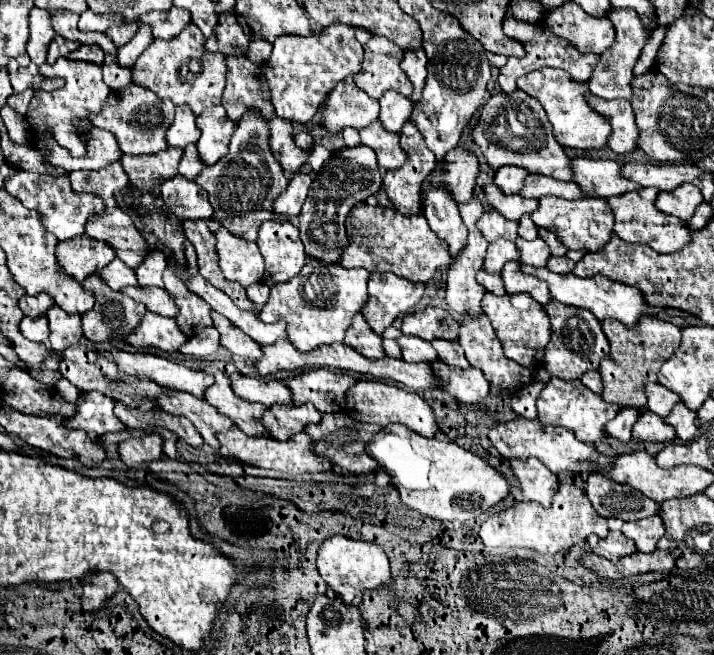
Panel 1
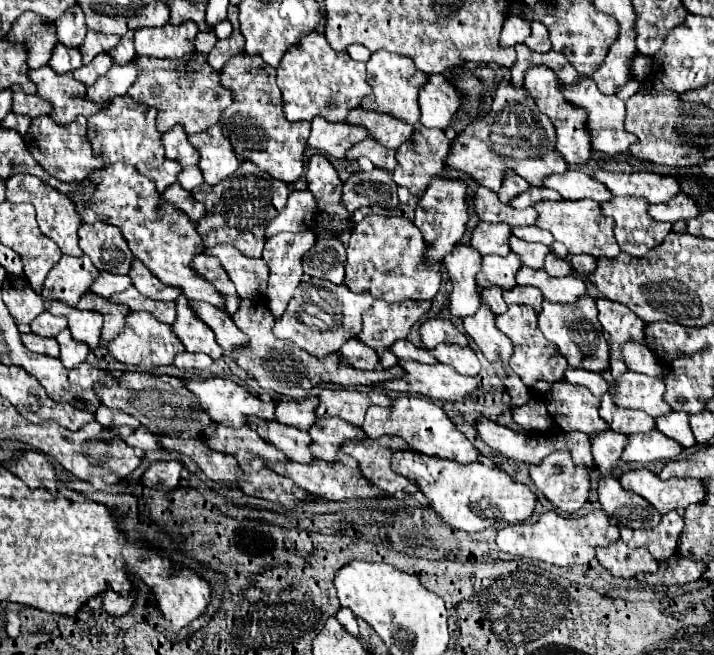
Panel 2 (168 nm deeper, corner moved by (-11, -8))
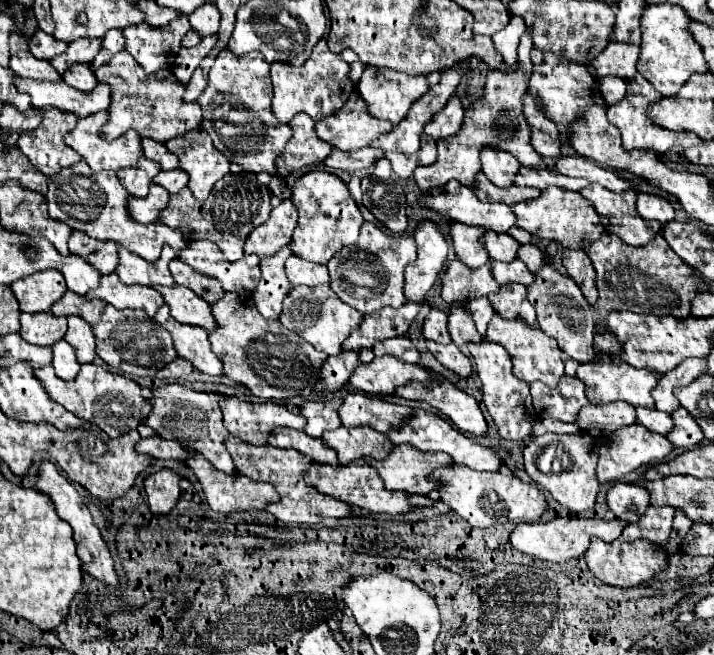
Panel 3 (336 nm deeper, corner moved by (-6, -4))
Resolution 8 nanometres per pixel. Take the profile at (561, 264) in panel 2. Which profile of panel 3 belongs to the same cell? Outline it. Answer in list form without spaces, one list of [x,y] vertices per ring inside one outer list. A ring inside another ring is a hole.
[[[524,244],[524,246],[518,250],[518,258],[520,258],[532,272],[536,272],[536,268],[540,268],[542,262],[544,262],[542,250],[540,250],[538,246],[534,246],[534,244]]]

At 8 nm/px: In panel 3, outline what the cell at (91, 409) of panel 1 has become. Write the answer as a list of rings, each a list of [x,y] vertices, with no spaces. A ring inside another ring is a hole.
[[[160,436],[140,440],[138,452],[150,454],[150,456],[154,456],[154,458],[164,458],[164,460],[180,460],[180,462],[186,462],[186,460],[188,460],[188,448],[184,448],[184,446],[178,444],[178,442],[164,440],[164,438],[160,438]]]

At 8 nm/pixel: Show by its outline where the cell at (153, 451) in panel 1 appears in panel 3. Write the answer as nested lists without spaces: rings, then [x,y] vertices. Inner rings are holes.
[[[160,470],[146,478],[144,488],[148,494],[148,506],[154,516],[166,516],[180,500],[180,478],[172,470]]]

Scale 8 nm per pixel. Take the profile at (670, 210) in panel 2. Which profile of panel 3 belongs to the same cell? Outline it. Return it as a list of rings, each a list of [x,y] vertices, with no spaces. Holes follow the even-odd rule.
[[[638,194],[636,210],[644,220],[656,220],[660,224],[666,224],[674,220],[674,206],[654,194]]]

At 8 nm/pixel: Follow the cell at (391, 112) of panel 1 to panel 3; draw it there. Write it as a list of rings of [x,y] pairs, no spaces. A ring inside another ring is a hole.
[[[352,92],[338,112],[316,122],[314,128],[318,138],[330,146],[340,150],[356,150],[370,146],[378,136],[390,132],[392,124],[388,120],[374,118],[368,112],[362,96],[358,92]]]

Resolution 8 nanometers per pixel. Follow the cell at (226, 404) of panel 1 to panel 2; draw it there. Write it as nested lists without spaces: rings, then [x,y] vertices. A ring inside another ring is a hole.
[[[249,416],[247,424],[269,444],[273,444],[275,448],[279,448],[289,460],[293,462],[311,462],[313,456],[307,450],[309,446],[309,434],[289,426],[289,424],[281,424],[275,420],[261,420],[257,416]]]

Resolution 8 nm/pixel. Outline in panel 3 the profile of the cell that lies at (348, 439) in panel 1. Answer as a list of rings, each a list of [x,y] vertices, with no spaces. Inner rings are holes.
[[[400,444],[394,448],[394,452],[390,452],[390,456],[386,456],[386,460],[382,462],[374,462],[368,460],[370,464],[374,464],[374,468],[378,468],[378,474],[384,480],[384,486],[390,490],[404,490],[408,494],[422,494],[428,496],[432,490],[438,490],[442,484],[438,484],[438,480],[432,480],[430,474],[432,470],[440,468],[440,466],[450,466],[452,458],[444,452],[422,452],[410,444]]]

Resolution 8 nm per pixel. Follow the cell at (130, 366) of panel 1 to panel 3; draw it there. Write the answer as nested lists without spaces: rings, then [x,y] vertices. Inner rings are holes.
[[[222,396],[220,404],[224,412],[224,426],[232,436],[244,440],[246,444],[266,446],[270,432],[280,426],[296,430],[306,428],[304,416],[296,410],[290,410],[282,402],[250,404],[242,402],[240,398]]]

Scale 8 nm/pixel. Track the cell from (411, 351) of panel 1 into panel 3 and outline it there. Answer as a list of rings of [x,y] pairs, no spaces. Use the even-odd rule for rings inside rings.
[[[398,336],[398,338],[390,338],[390,340],[382,340],[378,344],[372,346],[372,352],[374,356],[394,356],[402,362],[418,362],[420,360],[420,354],[418,350],[414,348],[414,344],[410,342],[408,336]]]

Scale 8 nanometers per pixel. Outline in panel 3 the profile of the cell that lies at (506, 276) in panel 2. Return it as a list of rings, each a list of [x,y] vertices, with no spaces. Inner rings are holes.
[[[452,260],[450,268],[442,276],[442,300],[452,304],[466,304],[468,300],[488,296],[490,292],[498,292],[498,284],[494,278],[490,278],[490,264],[484,264],[482,268],[470,270],[462,262]]]

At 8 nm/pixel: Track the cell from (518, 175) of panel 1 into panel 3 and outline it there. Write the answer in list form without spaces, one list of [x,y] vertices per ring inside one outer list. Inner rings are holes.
[[[486,146],[480,152],[480,160],[482,160],[482,170],[492,184],[500,188],[512,186],[512,180],[518,174],[520,162],[514,156],[510,156],[510,152]]]

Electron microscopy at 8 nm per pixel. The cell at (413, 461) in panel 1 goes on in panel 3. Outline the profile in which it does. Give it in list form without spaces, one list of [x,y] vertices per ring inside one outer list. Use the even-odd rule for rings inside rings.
[[[454,464],[434,470],[434,478],[442,482],[440,500],[474,528],[488,528],[504,522],[536,522],[548,510],[546,496],[538,486],[526,484],[508,472],[478,472]]]

